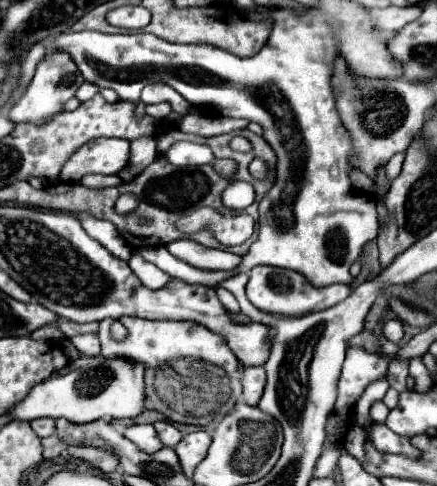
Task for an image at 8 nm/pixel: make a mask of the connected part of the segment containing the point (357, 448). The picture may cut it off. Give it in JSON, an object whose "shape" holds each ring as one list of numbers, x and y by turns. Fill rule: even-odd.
{"shape":[[353,424,353,426,347,430,347,434,345,434,343,448,345,448,351,456,355,456,359,462,363,462,363,460,365,460,365,450,363,450,365,440,367,440,367,434,363,432,363,428,357,426,357,424]]}

